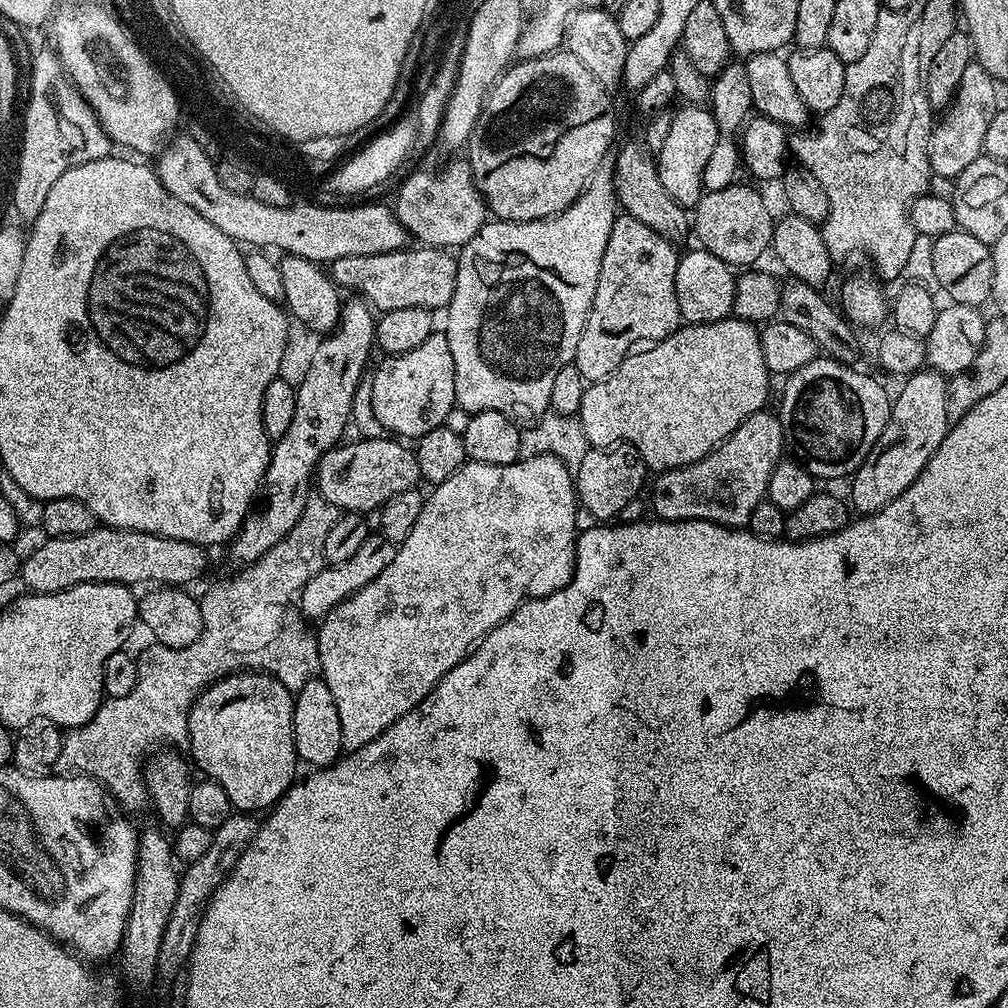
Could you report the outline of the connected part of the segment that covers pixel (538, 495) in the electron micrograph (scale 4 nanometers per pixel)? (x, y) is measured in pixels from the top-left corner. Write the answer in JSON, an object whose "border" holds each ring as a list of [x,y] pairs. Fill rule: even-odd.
{"border":[[[546,455],[526,457],[524,459],[516,460],[512,464],[483,464],[477,460],[473,460],[471,462],[466,462],[453,474],[453,476],[448,478],[446,482],[435,485],[431,491],[432,493],[427,493],[426,499],[423,501],[421,514],[418,515],[418,520],[414,523],[414,528],[410,531],[409,536],[405,538],[404,542],[397,547],[394,558],[390,561],[390,566],[386,566],[386,570],[382,570],[382,574],[378,574],[378,578],[374,578],[374,582],[368,582],[366,586],[362,586],[362,590],[358,590],[353,596],[346,598],[341,602],[337,608],[330,610],[327,616],[319,621],[318,627],[320,627],[320,632],[317,631],[315,633],[316,645],[320,651],[319,675],[326,682],[326,686],[330,686],[330,694],[334,694],[334,702],[338,706],[338,722],[340,723],[340,729],[342,730],[342,742],[344,743],[344,748],[347,749],[348,752],[357,752],[359,748],[366,746],[374,738],[378,738],[378,734],[382,734],[402,714],[406,714],[412,708],[419,706],[420,701],[423,700],[425,696],[429,696],[429,694],[432,693],[433,688],[436,687],[436,683],[439,682],[447,672],[454,670],[454,666],[458,666],[465,660],[468,653],[483,640],[485,634],[498,627],[499,624],[501,624],[507,616],[511,616],[512,611],[514,611],[515,608],[519,608],[524,601],[531,600],[537,596],[549,596],[552,592],[556,592],[562,586],[566,586],[572,577],[572,571],[576,568],[576,538],[578,535],[578,527],[576,528],[576,512],[578,513],[576,486],[573,473],[570,471],[569,466],[560,461],[558,457]]]}

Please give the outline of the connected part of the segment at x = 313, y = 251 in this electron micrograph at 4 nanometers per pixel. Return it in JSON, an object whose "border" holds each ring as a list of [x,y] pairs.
{"border":[[[210,157],[204,160],[204,180],[206,214],[202,214],[202,218],[214,222],[222,234],[241,246],[252,244],[248,246],[256,250],[281,248],[281,253],[301,256],[324,266],[338,258],[398,252],[410,244],[408,229],[389,205],[388,208],[384,204],[360,204],[357,208],[323,208],[320,204],[299,203],[287,208],[266,206],[266,202],[258,202],[251,194],[239,196],[226,190]]]}

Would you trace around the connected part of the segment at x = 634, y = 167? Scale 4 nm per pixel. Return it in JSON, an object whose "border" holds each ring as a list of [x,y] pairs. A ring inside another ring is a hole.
{"border":[[[632,140],[629,144],[622,145],[620,153],[616,156],[614,183],[619,207],[627,215],[638,218],[638,222],[646,222],[646,226],[650,226],[667,240],[680,242],[680,239],[686,234],[689,235],[690,232],[689,213],[683,206],[676,204],[674,198],[670,198],[670,194],[666,194],[666,186],[662,186],[660,169],[653,153],[647,143],[640,140],[639,142]]]}

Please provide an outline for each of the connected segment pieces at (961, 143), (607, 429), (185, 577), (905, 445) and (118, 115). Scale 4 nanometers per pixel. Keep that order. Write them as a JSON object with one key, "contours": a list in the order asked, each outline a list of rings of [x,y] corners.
{"contours":[[[[968,64],[966,70],[958,77],[956,97],[948,108],[944,117],[935,121],[933,130],[929,134],[927,149],[931,175],[949,176],[955,178],[970,166],[970,162],[980,159],[984,150],[986,126],[990,126],[990,118],[998,107],[996,101],[997,81],[986,71],[981,64]]],[[[727,318],[712,321],[709,324],[685,323],[667,336],[666,339],[657,340],[651,346],[644,346],[633,351],[606,379],[589,383],[582,394],[578,417],[591,447],[610,448],[621,442],[631,444],[632,447],[638,450],[638,454],[644,459],[645,465],[651,471],[653,468],[653,473],[659,474],[671,468],[681,468],[701,460],[706,454],[715,450],[716,446],[722,443],[750,414],[761,411],[767,405],[764,403],[768,400],[768,379],[770,379],[770,373],[766,362],[762,358],[760,328],[752,321]]],[[[97,526],[94,531],[81,536],[54,536],[43,541],[29,556],[22,560],[22,581],[25,589],[36,594],[61,592],[79,584],[148,584],[152,586],[188,586],[204,572],[208,556],[199,544],[185,540],[175,540],[165,536],[155,536],[149,532],[131,532],[128,528],[109,528]]],[[[919,370],[907,377],[898,396],[893,399],[891,414],[887,426],[876,440],[876,445],[867,458],[860,464],[851,477],[850,504],[860,514],[874,514],[893,501],[920,476],[930,457],[945,438],[950,427],[948,419],[948,385],[947,379],[938,372]]],[[[94,4],[62,8],[50,20],[52,40],[56,43],[54,51],[60,57],[60,67],[92,107],[92,113],[113,145],[121,144],[137,152],[132,154],[140,158],[155,157],[165,143],[164,124],[181,119],[176,92],[156,75],[156,64],[149,53],[112,12],[113,17],[106,9]]]]}

